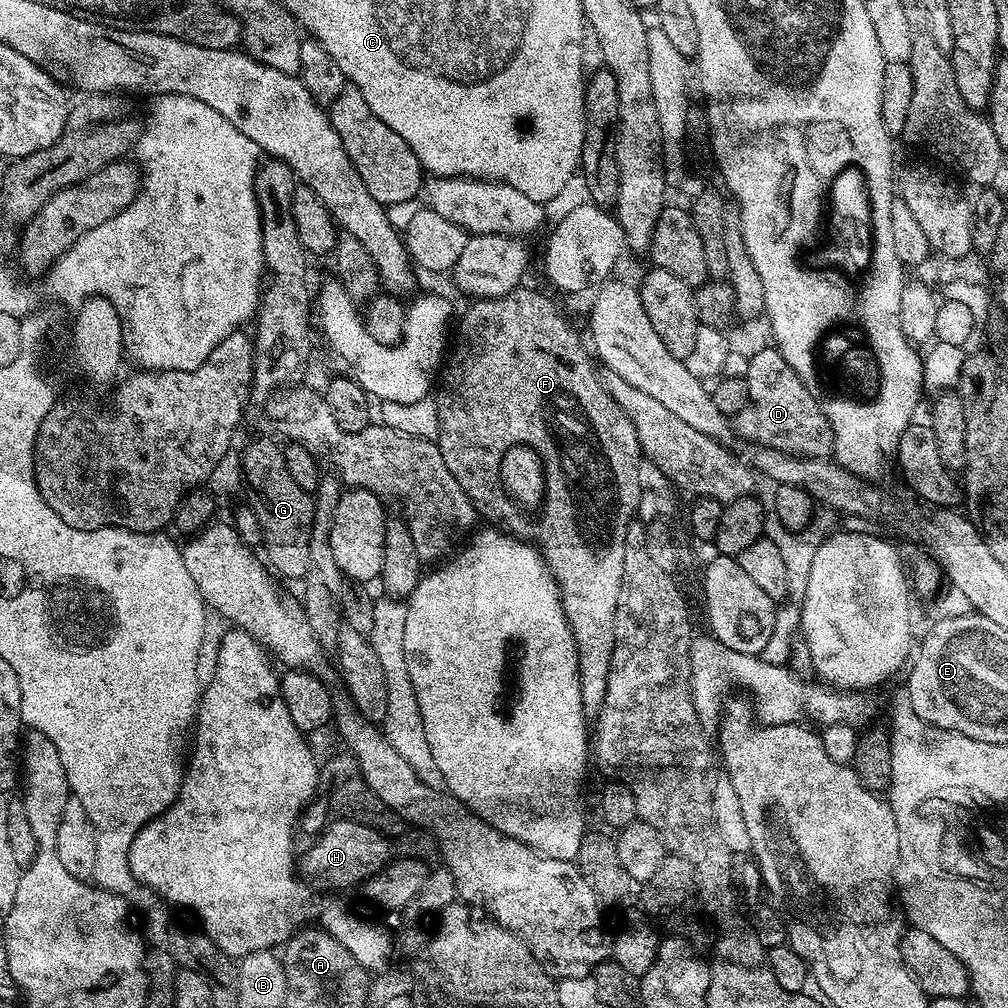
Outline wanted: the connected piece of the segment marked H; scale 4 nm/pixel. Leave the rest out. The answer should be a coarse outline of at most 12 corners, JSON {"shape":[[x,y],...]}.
{"shape":[[333,819],[298,860],[309,881],[344,888],[390,859],[389,837]]}

